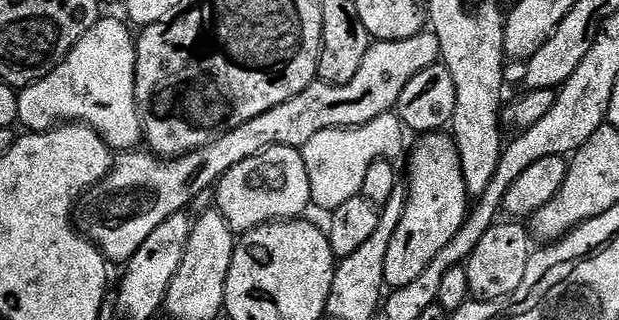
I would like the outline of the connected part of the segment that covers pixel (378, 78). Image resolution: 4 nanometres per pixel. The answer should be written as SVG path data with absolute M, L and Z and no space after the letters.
M422 31L415 34L413 38L402 41L378 41L367 51L363 59L363 67L359 67L359 75L355 75L351 83L327 85L318 79L307 87L307 91L303 91L295 99L251 119L237 129L232 129L230 133L218 137L212 145L205 145L202 149L196 149L176 159L160 159L149 151L144 151L145 153L141 153L142 151L126 152L122 156L125 158L122 161L120 158L109 170L109 174L98 185L94 185L84 198L79 209L80 232L97 246L97 250L104 255L106 262L128 263L135 255L135 251L143 247L143 241L147 239L147 235L151 235L151 231L155 231L165 219L171 219L176 213L188 210L190 208L188 205L196 197L203 196L208 189L210 192L217 182L239 163L256 157L258 153L263 153L276 145L301 149L316 133L324 129L353 129L357 125L366 125L379 119L396 106L399 95L403 95L403 87L407 87L407 83L411 83L415 75L427 71L440 61L439 39L431 31Z

